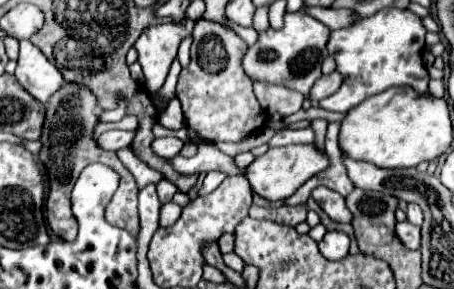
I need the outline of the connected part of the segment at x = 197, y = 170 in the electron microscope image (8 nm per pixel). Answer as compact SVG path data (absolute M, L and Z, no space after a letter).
M199 146L197 154L193 158L185 158L185 156L173 156L169 158L169 164L173 166L175 172L183 174L183 176L189 176L189 174L203 174L203 172L213 172L213 170L219 170L219 172L227 172L229 176L245 176L245 170L239 168L235 164L235 160L227 154L223 154L219 148L215 146Z

